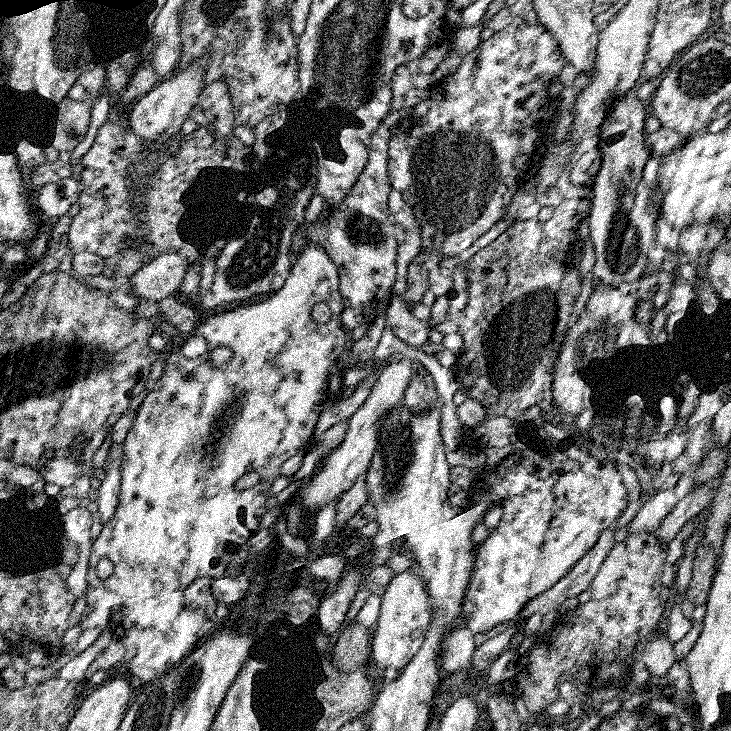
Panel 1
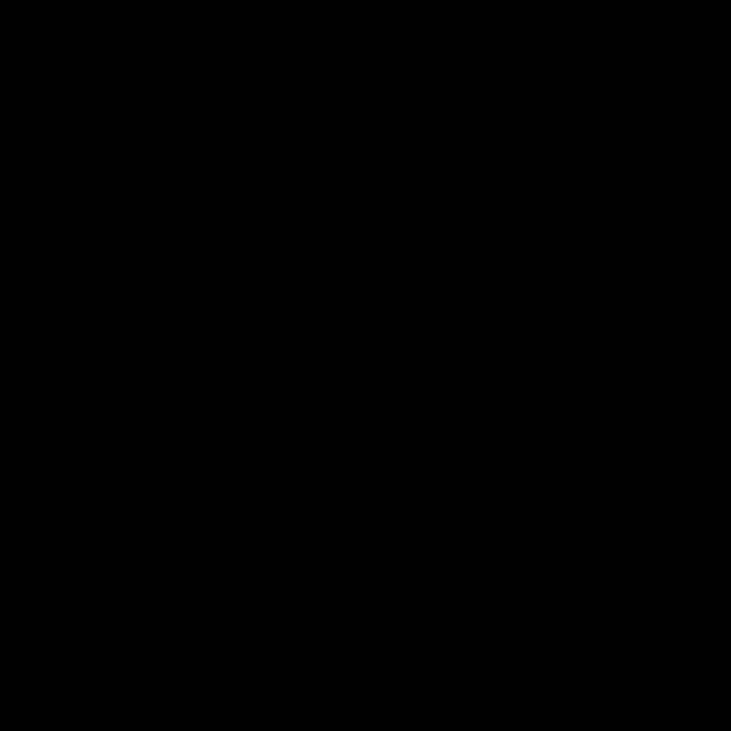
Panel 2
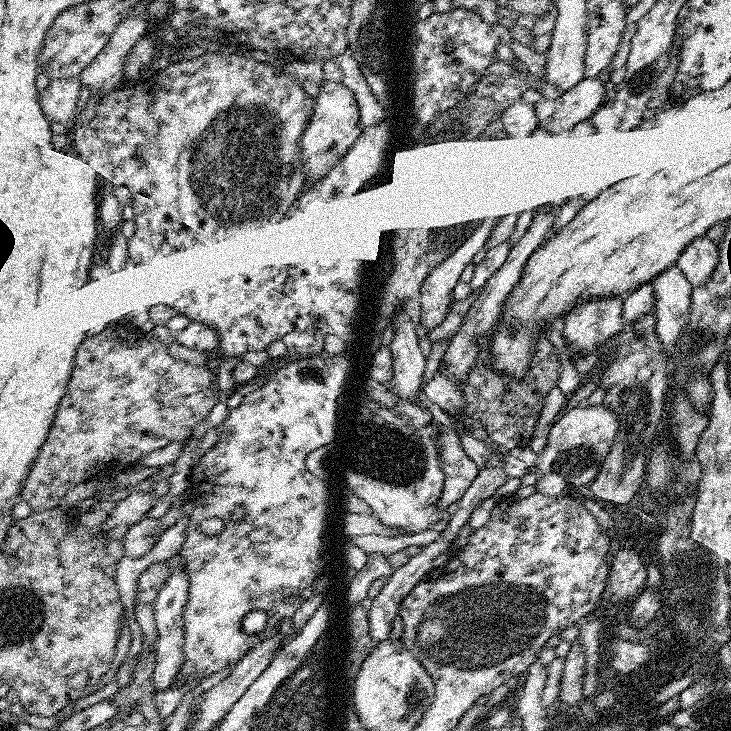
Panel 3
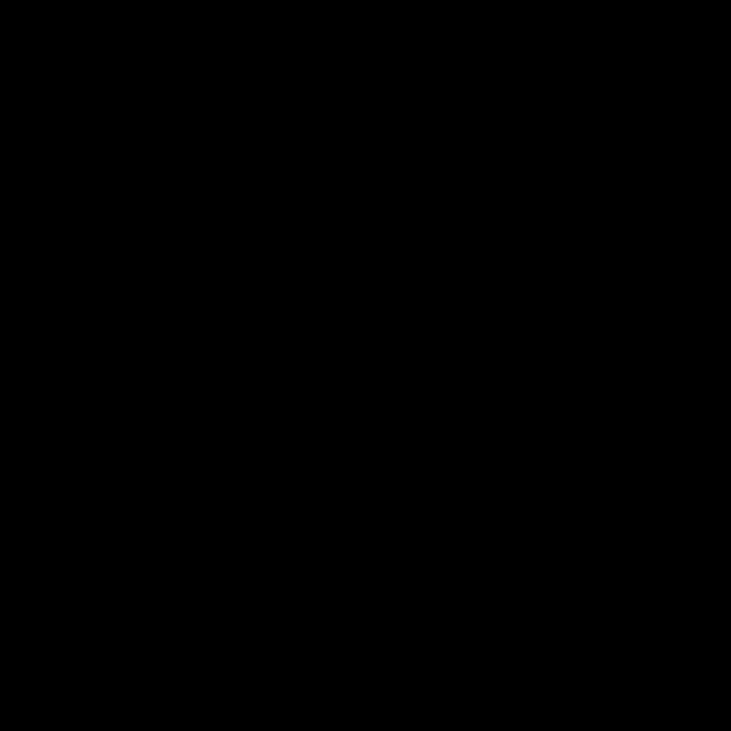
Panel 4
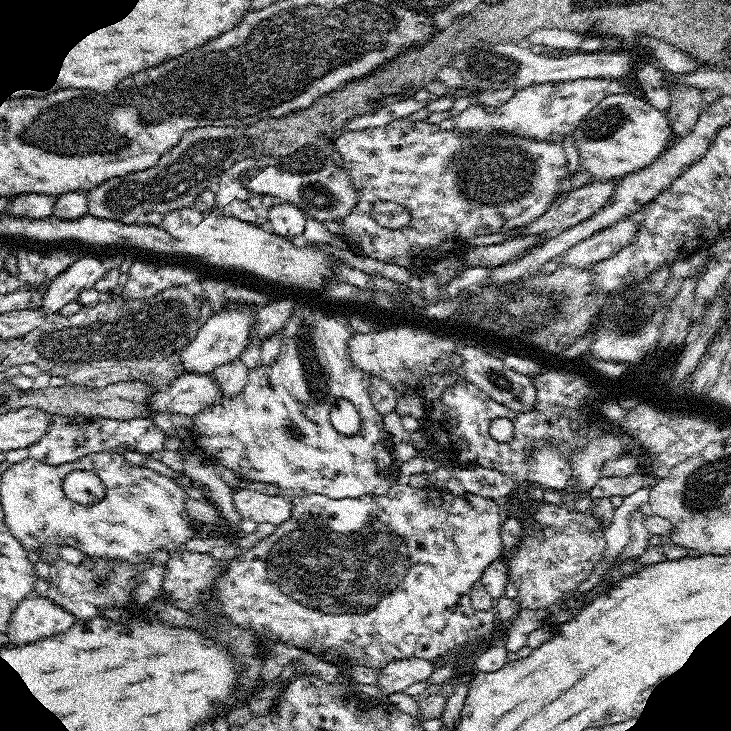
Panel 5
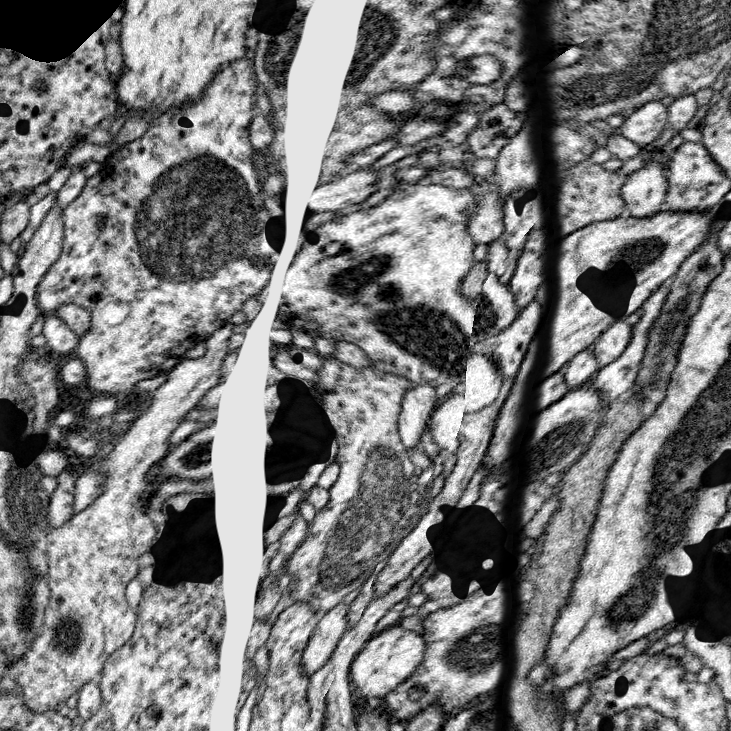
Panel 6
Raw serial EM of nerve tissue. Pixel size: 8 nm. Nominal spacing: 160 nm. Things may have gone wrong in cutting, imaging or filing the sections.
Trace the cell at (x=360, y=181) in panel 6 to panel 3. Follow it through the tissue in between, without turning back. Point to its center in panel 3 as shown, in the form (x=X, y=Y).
(x=335, y=129)

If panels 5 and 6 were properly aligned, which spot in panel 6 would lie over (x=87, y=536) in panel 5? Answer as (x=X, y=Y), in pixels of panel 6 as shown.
(x=424, y=38)

